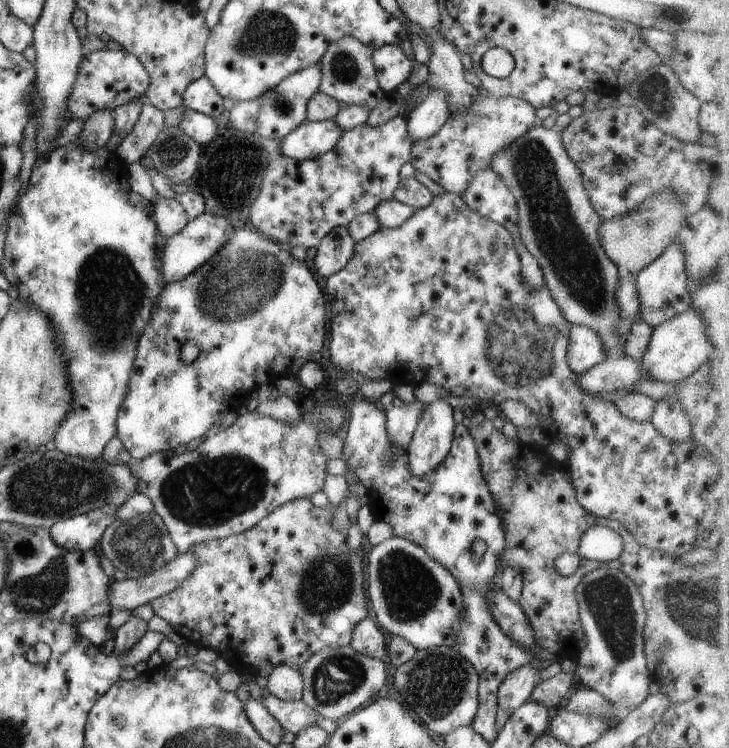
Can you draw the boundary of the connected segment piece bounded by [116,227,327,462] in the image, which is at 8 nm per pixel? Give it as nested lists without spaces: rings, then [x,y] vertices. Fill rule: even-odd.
[[[247,227],[246,230],[236,229],[236,232],[233,232],[228,242],[225,243],[224,248],[221,248],[192,274],[179,281],[172,281],[166,284],[157,298],[148,326],[145,326],[140,342],[137,344],[138,356],[133,362],[127,393],[125,394],[125,399],[121,402],[120,410],[117,414],[117,436],[124,443],[125,449],[132,455],[132,460],[137,462],[148,455],[160,451],[174,451],[180,444],[188,444],[194,438],[202,438],[208,430],[213,430],[220,424],[220,421],[228,411],[240,412],[244,409],[246,404],[249,404],[250,395],[257,391],[265,382],[274,384],[274,380],[281,376],[298,377],[300,369],[307,362],[320,364],[324,339],[327,336],[324,314],[326,314],[326,294],[322,292],[322,288],[316,282],[316,278],[310,272],[310,268],[303,261],[296,260],[291,255],[290,248],[262,236],[253,228],[251,228],[251,232],[248,232]],[[186,340],[191,340],[200,350],[198,357],[192,362],[184,362],[180,357],[180,346]]]

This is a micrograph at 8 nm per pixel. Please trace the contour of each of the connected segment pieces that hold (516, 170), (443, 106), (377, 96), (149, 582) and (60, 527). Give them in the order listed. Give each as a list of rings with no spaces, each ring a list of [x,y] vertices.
[[[557,127],[529,128],[522,136],[507,144],[507,147],[498,150],[489,166],[505,180],[512,194],[515,194],[522,242],[538,261],[544,273],[545,286],[560,307],[562,316],[572,325],[584,325],[595,330],[596,334],[600,335],[607,358],[627,356],[623,349],[624,342],[618,335],[618,326],[622,318],[620,307],[616,302],[616,291],[619,287],[621,270],[602,248],[599,226],[603,218],[593,209],[582,180],[581,170],[569,157],[562,144],[561,130]]]
[[[438,89],[430,90],[420,106],[407,115],[407,129],[413,142],[430,138],[450,116],[445,93]]]
[[[346,35],[336,42],[331,42],[319,60],[321,62],[320,92],[335,98],[342,106],[361,104],[368,110],[374,108],[382,97],[386,97],[386,93],[380,88],[376,76],[373,52],[371,46],[364,44],[355,36]]]
[[[188,550],[153,573],[138,578],[115,580],[109,586],[108,602],[113,610],[133,611],[180,586],[192,572],[196,561],[195,554]]]
[[[110,500],[104,506],[97,507],[86,514],[59,520],[50,528],[52,538],[59,547],[66,550],[87,551],[88,549],[93,549],[98,544],[105,528],[108,528],[108,525],[115,519],[117,508]]]

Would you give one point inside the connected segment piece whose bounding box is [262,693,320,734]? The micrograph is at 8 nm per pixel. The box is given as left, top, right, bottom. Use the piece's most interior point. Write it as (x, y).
(294, 716)

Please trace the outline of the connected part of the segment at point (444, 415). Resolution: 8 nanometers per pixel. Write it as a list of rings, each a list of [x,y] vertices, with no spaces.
[[[437,399],[425,405],[407,448],[407,465],[414,477],[426,477],[450,452],[456,422],[454,409]]]

